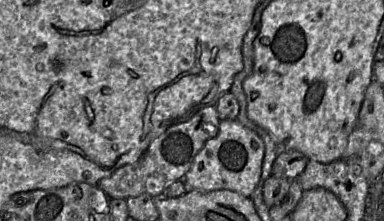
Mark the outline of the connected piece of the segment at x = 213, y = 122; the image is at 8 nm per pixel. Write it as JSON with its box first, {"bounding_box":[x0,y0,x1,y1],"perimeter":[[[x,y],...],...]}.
{"bounding_box":[96,105,220,199],"perimeter":[[[209,105],[197,111],[185,122],[171,125],[151,141],[143,154],[134,162],[118,168],[110,176],[96,184],[110,199],[136,197],[148,194],[156,197],[177,180],[184,178],[204,143],[218,133],[220,119],[216,105]]]}

